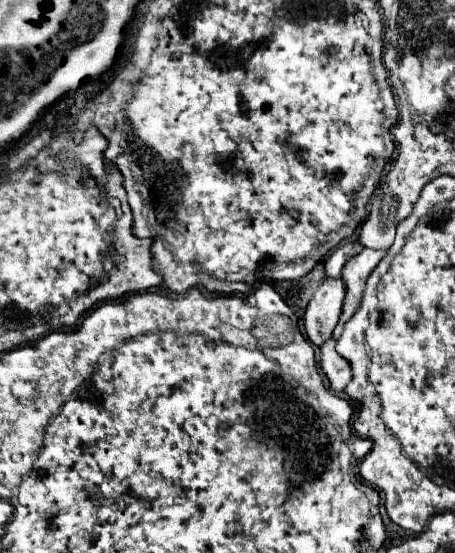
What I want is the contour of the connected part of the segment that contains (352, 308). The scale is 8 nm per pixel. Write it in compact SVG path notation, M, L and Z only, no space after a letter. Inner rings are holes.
M362 249L360 255L352 257L344 269L342 269L342 281L344 281L344 289L346 289L346 297L342 303L342 315L338 321L338 327L334 329L334 339L340 339L342 335L342 327L344 323L358 311L362 295L364 295L364 287L366 287L366 279L372 273L372 269L380 263L380 259L384 257L386 251L376 251L376 249Z

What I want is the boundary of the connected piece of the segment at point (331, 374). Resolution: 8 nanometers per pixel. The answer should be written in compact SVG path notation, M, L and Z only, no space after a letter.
M334 339L326 341L326 345L322 345L322 349L320 349L320 353L322 353L320 365L322 365L324 375L328 377L328 387L334 393L342 393L346 389L346 385L350 383L350 379L352 379L352 367L342 355L336 353L334 345L336 345Z

